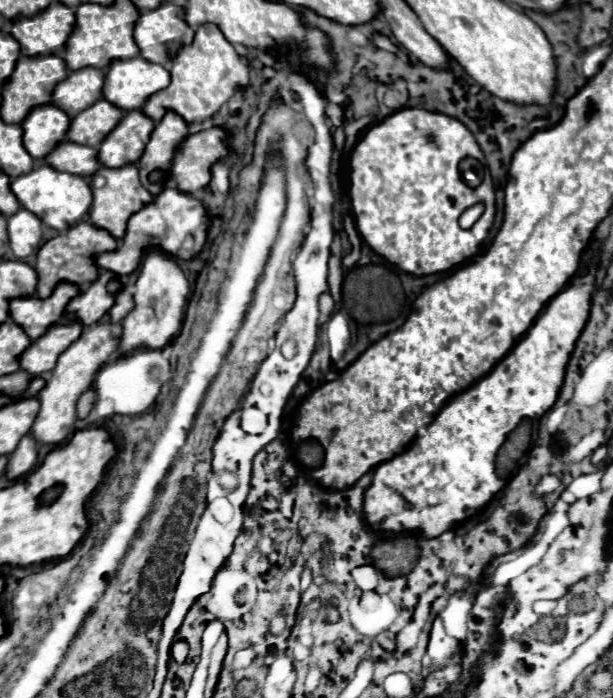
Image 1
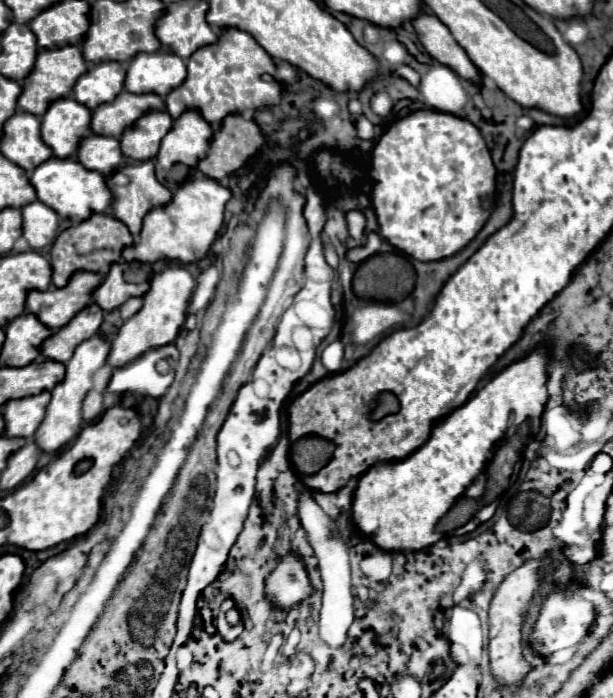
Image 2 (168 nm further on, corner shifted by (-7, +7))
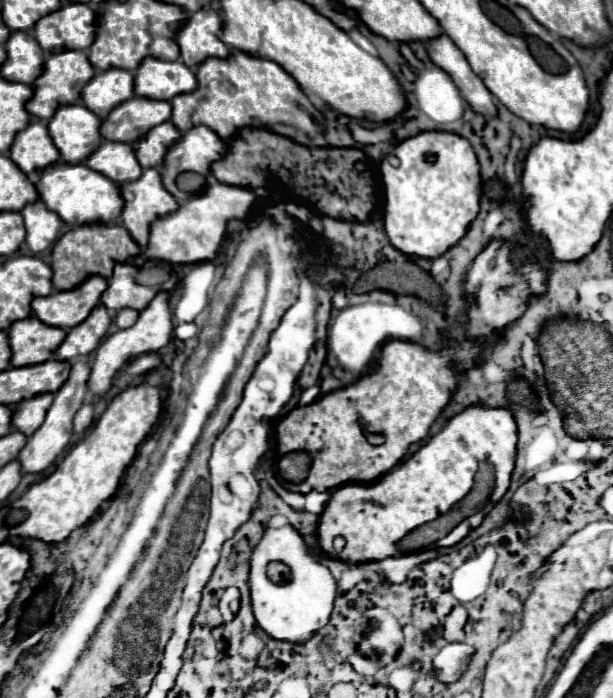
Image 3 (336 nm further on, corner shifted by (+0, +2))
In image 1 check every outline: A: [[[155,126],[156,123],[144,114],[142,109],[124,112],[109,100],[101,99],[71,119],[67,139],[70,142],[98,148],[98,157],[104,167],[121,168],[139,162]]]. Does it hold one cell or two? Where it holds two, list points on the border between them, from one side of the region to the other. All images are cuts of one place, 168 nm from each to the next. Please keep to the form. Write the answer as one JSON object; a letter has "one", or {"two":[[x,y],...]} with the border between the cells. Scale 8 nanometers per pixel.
{"A":{"two":[[124,112],[118,124],[102,140],[98,147]]}}

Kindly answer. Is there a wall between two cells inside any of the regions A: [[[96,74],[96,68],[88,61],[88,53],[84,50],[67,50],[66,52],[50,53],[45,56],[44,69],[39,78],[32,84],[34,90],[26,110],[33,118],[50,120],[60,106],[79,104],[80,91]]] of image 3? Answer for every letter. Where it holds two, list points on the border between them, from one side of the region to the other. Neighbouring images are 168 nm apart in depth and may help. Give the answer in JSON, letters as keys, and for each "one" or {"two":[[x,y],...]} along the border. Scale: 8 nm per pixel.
{"A":"one"}

